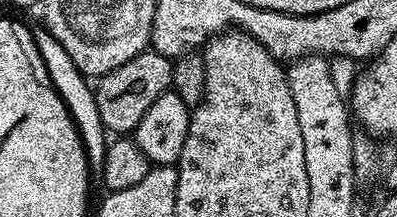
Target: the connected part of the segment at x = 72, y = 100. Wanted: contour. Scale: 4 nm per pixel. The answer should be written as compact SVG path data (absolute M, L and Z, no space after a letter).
M36 24L34 27L32 25L29 36L35 42L35 54L42 66L44 75L50 80L51 86L54 87L58 95L61 96L75 122L75 127L78 129L79 138L82 140L83 149L87 154L90 183L96 184L96 186L100 185L103 178L104 152L107 151L107 131L97 109L94 87L90 84L88 77L83 75L70 59L69 52L61 47L61 44L58 44L46 26Z

